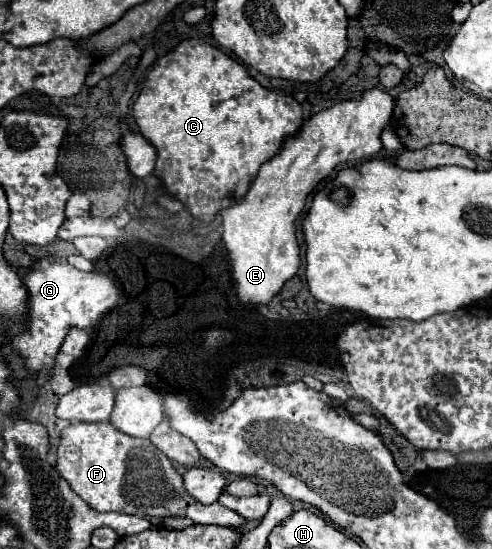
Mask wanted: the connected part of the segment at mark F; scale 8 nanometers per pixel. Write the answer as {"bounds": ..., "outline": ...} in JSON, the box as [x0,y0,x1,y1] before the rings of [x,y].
{"bounds":[57,423,247,529],"outline":[[[73,423],[61,431],[61,443],[57,449],[57,471],[69,483],[69,487],[95,511],[117,511],[129,515],[147,515],[147,517],[189,517],[199,525],[223,525],[239,529],[247,521],[241,519],[235,511],[221,507],[221,503],[201,505],[191,499],[183,489],[183,479],[173,467],[173,463],[157,449],[149,439],[133,439],[117,431],[111,423]]]}

